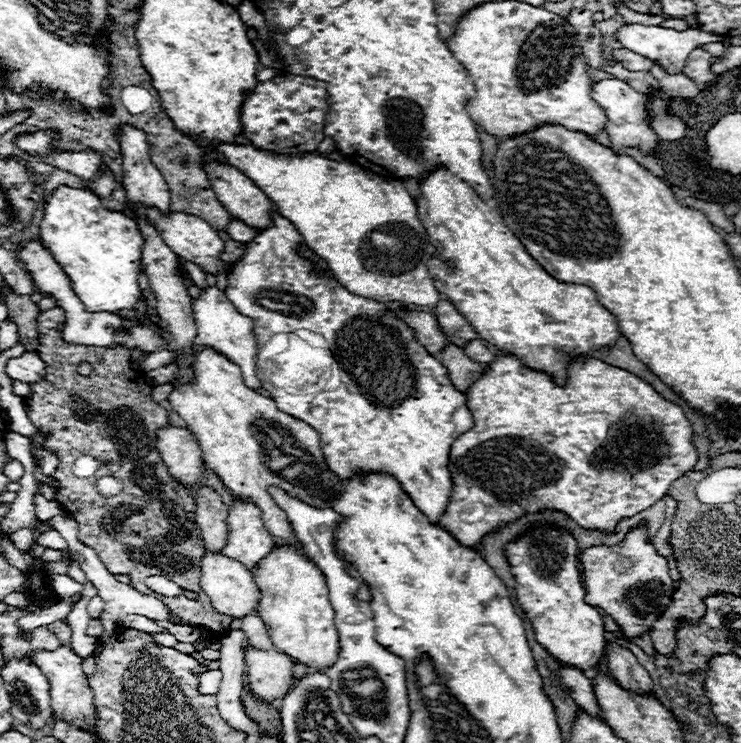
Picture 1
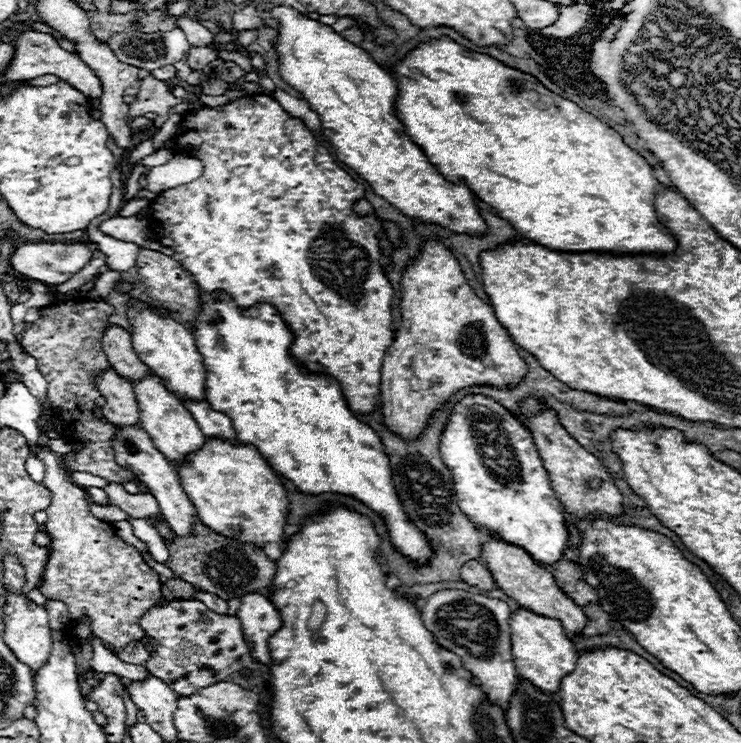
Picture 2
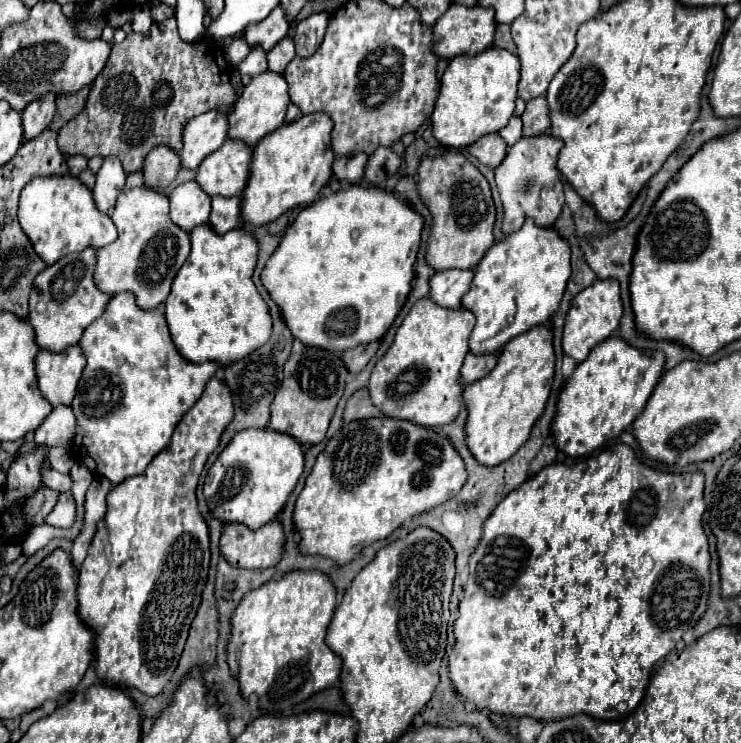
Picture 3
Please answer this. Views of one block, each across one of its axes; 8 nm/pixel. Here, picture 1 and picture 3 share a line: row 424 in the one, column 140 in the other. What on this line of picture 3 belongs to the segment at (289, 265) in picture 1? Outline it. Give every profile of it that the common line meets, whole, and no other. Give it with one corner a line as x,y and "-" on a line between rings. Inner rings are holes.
132,294
112,296
104,314
88,326
78,346
86,358
86,368
72,402
76,434
70,450
74,458
94,476
102,476
110,480
112,486
116,486
128,476
142,474
152,458
168,446
176,424
200,398
206,382
216,374
218,364
188,364
188,360
184,360
172,344
162,306
148,312
140,310

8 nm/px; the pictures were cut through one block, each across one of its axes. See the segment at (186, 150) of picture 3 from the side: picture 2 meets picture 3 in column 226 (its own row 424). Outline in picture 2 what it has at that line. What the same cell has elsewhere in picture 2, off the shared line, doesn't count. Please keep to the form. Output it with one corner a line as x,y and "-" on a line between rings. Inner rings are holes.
108,368
106,372
100,372
96,376
94,384
98,384
100,396
106,398
106,404
102,406
102,414
106,420
116,426
138,424
138,402
132,384
126,378
122,378
114,368

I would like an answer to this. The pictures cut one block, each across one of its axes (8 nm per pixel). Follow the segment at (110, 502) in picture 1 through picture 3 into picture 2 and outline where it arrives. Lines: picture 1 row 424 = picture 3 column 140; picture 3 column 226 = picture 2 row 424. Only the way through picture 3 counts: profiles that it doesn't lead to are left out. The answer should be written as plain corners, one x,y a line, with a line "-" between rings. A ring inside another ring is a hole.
88,298
54,302
40,310
40,318
32,322
22,338
22,348
38,360
38,368
48,382
48,402
54,406
56,418
64,426
66,436
74,436
82,442
82,450
64,456
66,468
70,472
90,472
108,482
122,484
126,480
138,480
132,472
118,466
114,460
114,452
110,446
110,438
114,436
114,426
104,424
94,418
94,402
100,398
92,382
92,374
110,368
106,354
102,352
102,330
108,324
108,316
114,308
106,302
94,302

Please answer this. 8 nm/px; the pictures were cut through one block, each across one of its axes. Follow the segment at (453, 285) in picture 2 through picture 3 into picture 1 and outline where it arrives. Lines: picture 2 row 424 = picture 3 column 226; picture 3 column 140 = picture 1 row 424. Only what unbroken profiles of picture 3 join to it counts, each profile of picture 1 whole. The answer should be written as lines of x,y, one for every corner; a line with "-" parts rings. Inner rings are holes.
504,352
496,354
496,358
490,362
490,366
486,366
482,378
478,378
468,388
466,404
468,404
468,410
474,416
474,428
470,428
458,440
454,440
454,444
450,448
448,470
452,474
452,494
450,494
450,502
446,506
446,512
440,516
438,524
442,528
446,528
450,534
454,534
460,544
466,544
470,548
476,548
478,542
492,528
496,528
500,522
510,522
510,520
522,516
524,512
538,512
538,510
544,510
544,508
564,510
564,512
568,512
568,516
572,520
576,520
584,528
598,528
598,530
604,530
604,532
612,532
620,518
634,516
636,512
652,506
656,500
660,500
668,492
670,484
678,476
682,476
684,472
690,472
696,466
696,462
698,462
698,450
692,444
692,424
684,416
682,408
672,404
672,402
668,402
668,400
664,400
642,378
638,378
638,376
634,376
634,374
622,370
622,368
610,366
610,364
598,360
598,358
572,356
570,358
568,376
566,376
566,384
564,386
556,386
552,376
548,376
546,372
528,368
514,354
504,354

